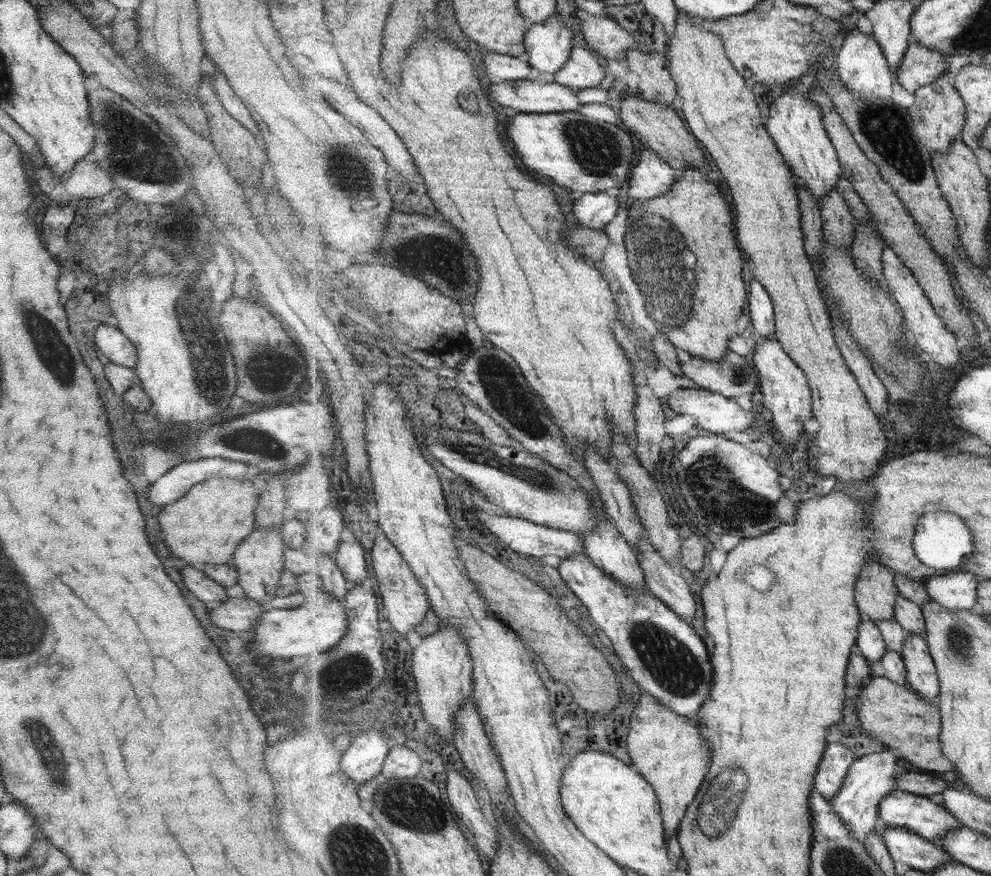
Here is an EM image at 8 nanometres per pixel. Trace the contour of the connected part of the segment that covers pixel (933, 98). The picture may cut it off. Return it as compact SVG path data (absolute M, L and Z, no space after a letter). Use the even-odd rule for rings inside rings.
M943 73L935 82L923 85L914 93L914 103L910 108L910 116L915 124L915 132L925 144L925 148L933 154L935 152L949 152L951 144L962 138L963 130L965 130L966 101L959 92L959 89L951 84L949 74Z

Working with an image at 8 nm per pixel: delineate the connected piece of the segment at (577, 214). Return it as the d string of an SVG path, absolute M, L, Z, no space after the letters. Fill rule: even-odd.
M589 192L572 203L572 212L577 224L595 230L605 230L605 226L617 216L621 204L619 198L604 192Z

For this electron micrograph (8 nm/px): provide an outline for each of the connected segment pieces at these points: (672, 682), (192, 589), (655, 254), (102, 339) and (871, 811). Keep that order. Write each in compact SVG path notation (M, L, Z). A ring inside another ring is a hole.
M586 552L562 559L557 569L568 589L587 608L593 623L613 641L616 656L634 682L673 712L696 719L710 696L714 668L707 644L695 628L649 589L641 592L621 584Z
M183 566L179 576L187 591L201 603L216 605L227 600L226 590L213 582L199 567Z
M687 168L677 184L661 196L635 200L628 211L625 245L628 264L644 299L647 314L655 320L657 334L651 339L652 352L676 375L684 375L678 348L705 360L724 358L731 335L739 328L737 320L747 304L747 284L743 280L743 254L737 242L737 228L731 208L715 182L695 168Z
M102 324L95 329L94 345L111 364L133 369L136 363L136 348L114 326Z
M894 750L867 754L850 764L841 790L830 799L834 812L846 822L846 827L859 842L866 842L873 824L879 820L882 800L898 789L897 775L903 770L899 768L899 757Z

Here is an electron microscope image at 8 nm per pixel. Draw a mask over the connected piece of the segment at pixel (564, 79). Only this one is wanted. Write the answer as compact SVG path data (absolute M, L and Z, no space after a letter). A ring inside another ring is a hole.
M577 43L567 64L554 74L554 81L579 92L589 87L603 86L609 76L607 68L601 66L593 52L583 43Z

